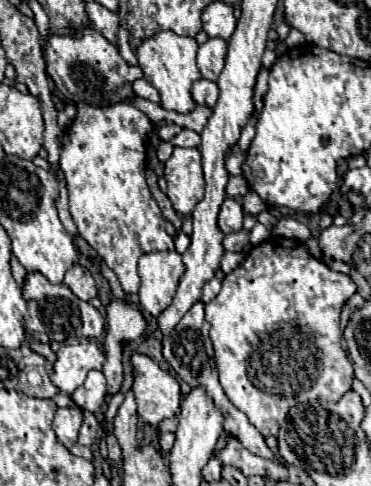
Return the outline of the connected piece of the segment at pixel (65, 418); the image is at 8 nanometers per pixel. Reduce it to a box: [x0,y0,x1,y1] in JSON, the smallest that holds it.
[54,407,82,449]

